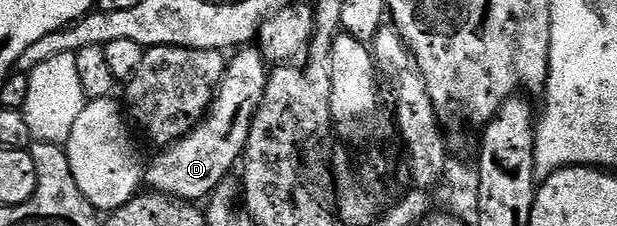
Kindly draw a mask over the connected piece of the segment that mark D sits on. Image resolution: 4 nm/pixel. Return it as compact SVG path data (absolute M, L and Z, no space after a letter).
M249 46L236 51L226 63L224 78L213 97L208 115L197 124L195 130L158 151L161 153L153 161L148 161L144 169L144 183L149 184L152 191L179 200L199 202L208 199L214 189L228 179L227 174L244 155L247 135L250 134L255 110L262 101L268 73L266 62L258 49Z

